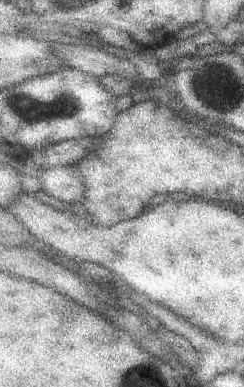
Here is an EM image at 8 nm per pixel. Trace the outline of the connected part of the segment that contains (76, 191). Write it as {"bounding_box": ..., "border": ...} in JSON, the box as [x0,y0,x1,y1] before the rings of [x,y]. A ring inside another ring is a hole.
{"bounding_box":[38,165,85,206],"border":[[[76,165],[54,166],[41,171],[38,176],[39,188],[50,197],[70,206],[83,204],[85,196],[84,178]]]}

